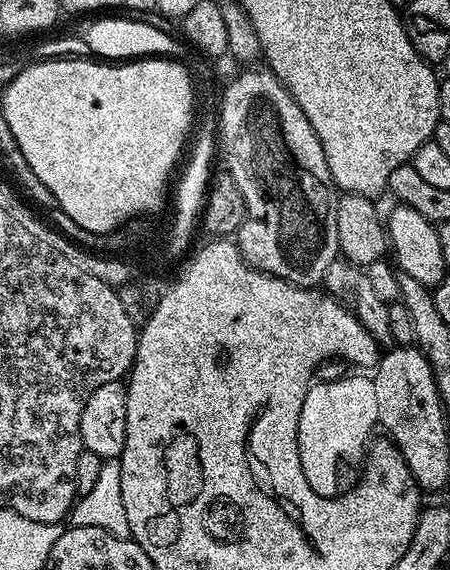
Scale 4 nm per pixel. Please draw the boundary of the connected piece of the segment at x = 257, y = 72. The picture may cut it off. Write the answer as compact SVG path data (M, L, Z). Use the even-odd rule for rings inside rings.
M250 65L231 81L220 99L218 116L220 159L226 163L233 181L239 186L246 202L246 217L236 232L238 252L243 261L258 271L279 275L297 287L314 289L328 273L328 265L339 258L336 241L335 188L330 181L330 170L320 137L308 125L304 109L296 105L292 93L265 65Z

